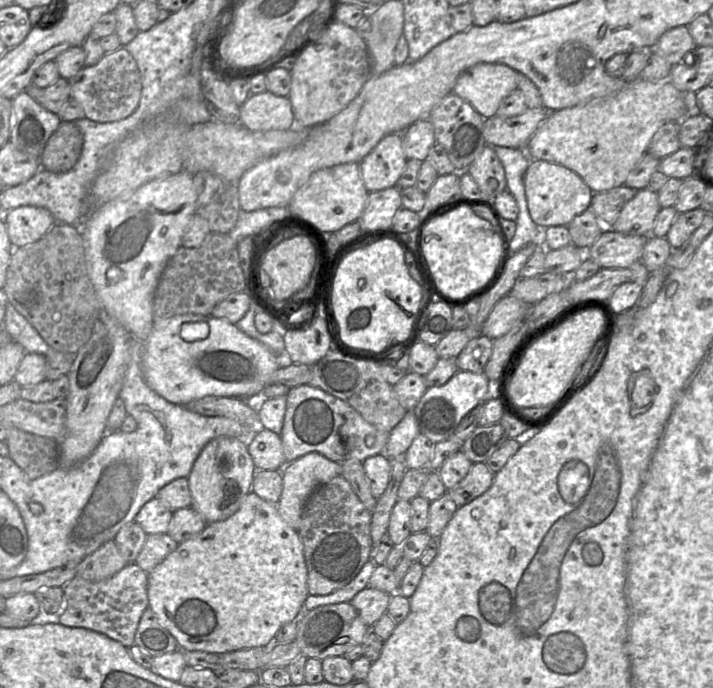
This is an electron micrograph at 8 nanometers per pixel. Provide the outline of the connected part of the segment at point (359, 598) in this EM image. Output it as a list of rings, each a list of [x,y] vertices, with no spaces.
[[[368,586],[358,592],[350,603],[357,610],[362,621],[372,628],[386,613],[390,598],[390,594]]]

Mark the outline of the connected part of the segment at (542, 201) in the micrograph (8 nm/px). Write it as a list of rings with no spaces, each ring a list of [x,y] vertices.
[[[531,160],[525,175],[525,192],[528,211],[541,229],[568,226],[572,220],[591,207],[594,192],[572,170],[543,160]]]

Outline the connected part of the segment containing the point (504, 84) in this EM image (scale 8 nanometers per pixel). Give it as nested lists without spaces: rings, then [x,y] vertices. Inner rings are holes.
[[[478,63],[463,72],[453,93],[470,103],[484,118],[497,114],[501,102],[518,88],[518,72],[500,63]]]

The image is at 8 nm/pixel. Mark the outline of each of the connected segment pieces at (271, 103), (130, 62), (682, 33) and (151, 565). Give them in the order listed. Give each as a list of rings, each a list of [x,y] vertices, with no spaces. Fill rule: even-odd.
[[[268,90],[250,94],[240,106],[240,124],[251,131],[289,129],[294,126],[290,99]]]
[[[125,46],[104,53],[92,66],[85,66],[68,79],[70,97],[78,101],[85,117],[97,122],[113,122],[132,114],[137,108],[141,95],[141,76],[137,63]]]
[[[677,26],[665,31],[652,50],[673,65],[682,62],[696,48],[687,26]]]
[[[167,533],[147,535],[144,545],[135,559],[135,563],[149,573],[173,552],[178,544]]]

